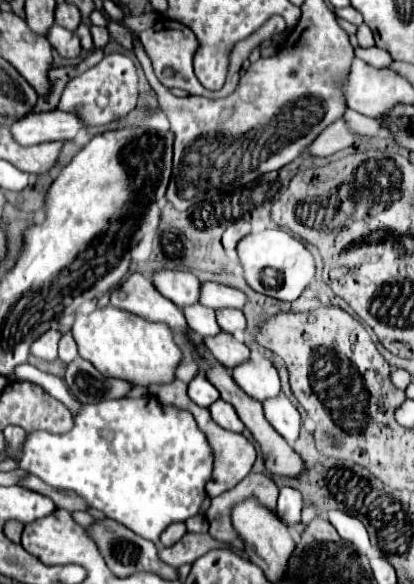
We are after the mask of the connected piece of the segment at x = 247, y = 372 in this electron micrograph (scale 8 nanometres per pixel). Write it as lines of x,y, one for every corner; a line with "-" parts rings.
247,360
233,368
233,380
255,400
263,402
279,394
279,376
271,360

